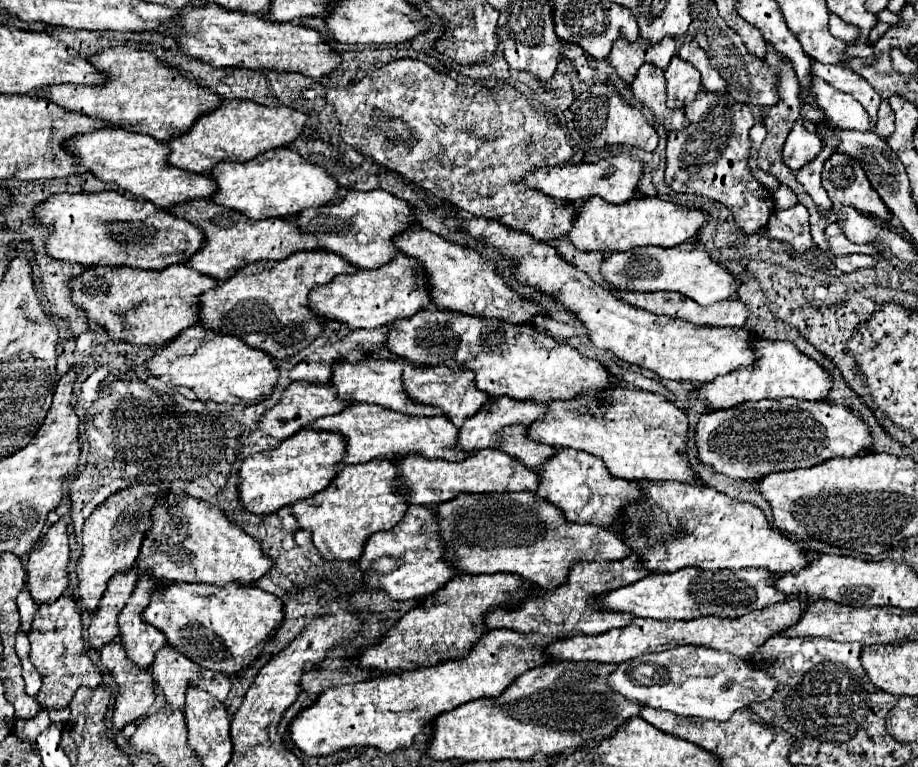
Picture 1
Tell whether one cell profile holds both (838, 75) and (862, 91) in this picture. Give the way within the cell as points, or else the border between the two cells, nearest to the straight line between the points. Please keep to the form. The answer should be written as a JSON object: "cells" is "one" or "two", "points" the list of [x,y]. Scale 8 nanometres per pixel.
{"cells":"one","points":[[847,85]]}

